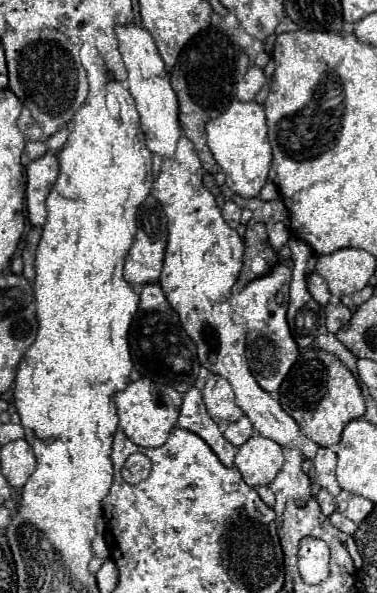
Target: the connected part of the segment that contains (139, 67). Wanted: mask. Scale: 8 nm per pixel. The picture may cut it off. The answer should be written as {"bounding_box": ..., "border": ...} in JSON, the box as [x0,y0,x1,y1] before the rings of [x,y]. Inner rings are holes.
{"bounding_box":[117,24,181,158],"border":[[[135,24],[129,26],[117,26],[117,40],[119,50],[127,68],[127,80],[125,88],[131,92],[131,96],[137,102],[137,110],[141,114],[141,128],[145,134],[145,144],[153,154],[159,154],[163,158],[171,158],[175,152],[175,144],[181,136],[179,120],[177,120],[177,94],[173,92],[169,84],[169,74],[165,70],[163,58],[159,56],[157,44],[153,42],[153,36],[145,28],[137,28]]]}

